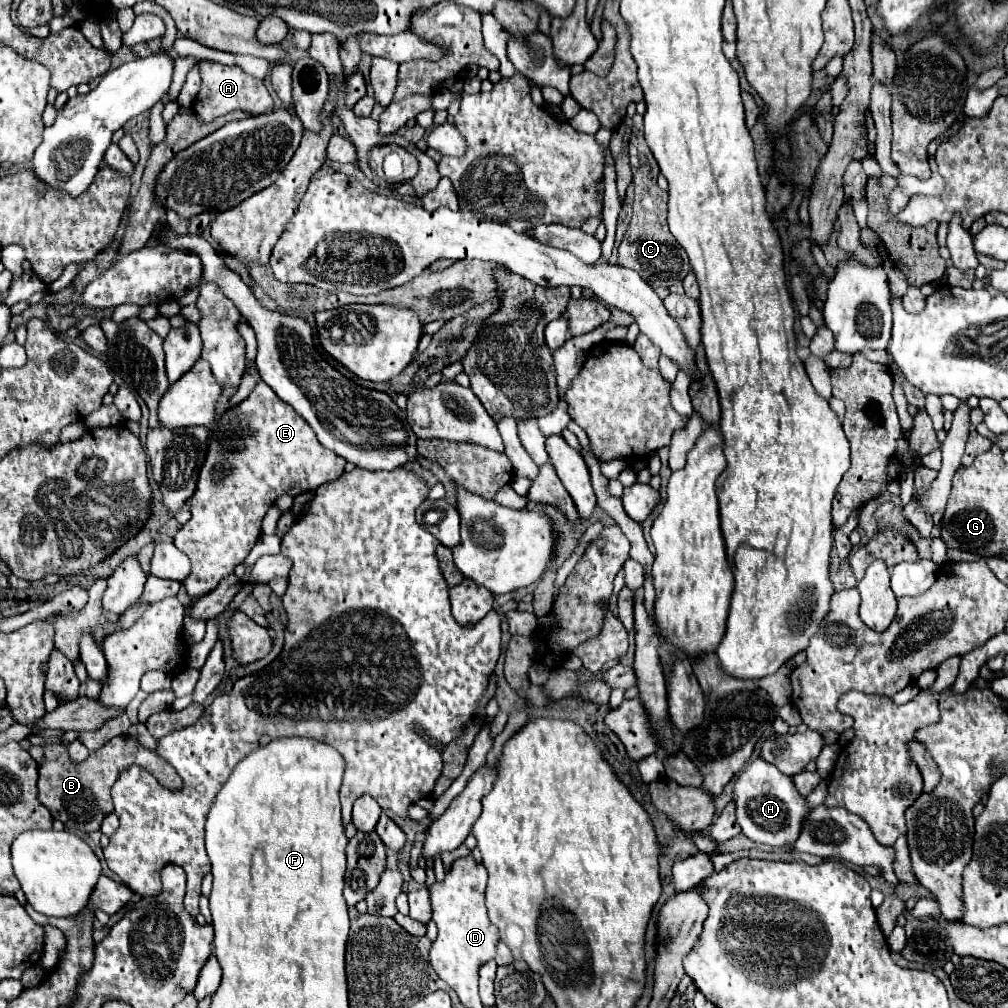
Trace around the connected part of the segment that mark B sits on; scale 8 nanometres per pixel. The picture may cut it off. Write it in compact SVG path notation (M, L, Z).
M115 737L111 739L107 745L103 745L101 749L93 751L85 761L75 763L69 757L69 751L65 745L45 745L45 757L43 761L37 763L39 769L39 789L43 787L45 793L45 807L51 811L53 819L63 821L65 829L77 829L77 831L85 831L85 833L93 833L99 831L101 821L105 819L105 815L109 815L113 811L113 801L111 801L111 787L117 781L119 773L131 765L139 765L143 769L147 769L149 773L153 773L153 777L165 785L167 789L177 791L181 787L181 777L177 775L177 771L161 757L155 755L155 751L149 751L147 747L143 747L141 743L135 743L137 739L133 737Z

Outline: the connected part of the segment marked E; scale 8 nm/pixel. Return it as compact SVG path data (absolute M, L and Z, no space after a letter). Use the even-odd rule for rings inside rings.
M261 381L243 403L227 409L217 417L215 423L217 429L211 437L207 461L199 473L197 491L189 499L193 517L175 535L175 545L191 559L193 565L191 575L185 579L185 589L193 599L201 599L203 595L213 591L219 581L249 555L261 535L261 521L279 495L287 493L291 497L297 497L305 491L315 491L319 485L335 481L343 473L347 463L339 455L333 455L333 451L321 447L309 423L305 423L305 419L301 419L293 411L293 407L281 403L281 399L273 395L273 389Z

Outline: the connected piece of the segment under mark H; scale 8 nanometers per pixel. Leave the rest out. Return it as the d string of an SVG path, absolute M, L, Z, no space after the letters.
M761 757L747 763L745 769L739 773L733 801L737 805L737 821L743 833L751 841L769 847L785 847L789 843L795 843L797 835L801 833L801 823L805 821L805 815L809 815L807 801L795 789L793 779Z

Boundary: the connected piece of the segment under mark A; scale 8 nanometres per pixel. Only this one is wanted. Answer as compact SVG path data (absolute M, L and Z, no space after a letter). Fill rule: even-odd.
M199 61L199 71L201 71L201 89L193 101L193 111L195 115L209 123L219 115L227 115L231 111L249 111L249 115L261 115L273 109L273 99L261 79L251 77L237 65L221 65L215 61Z

